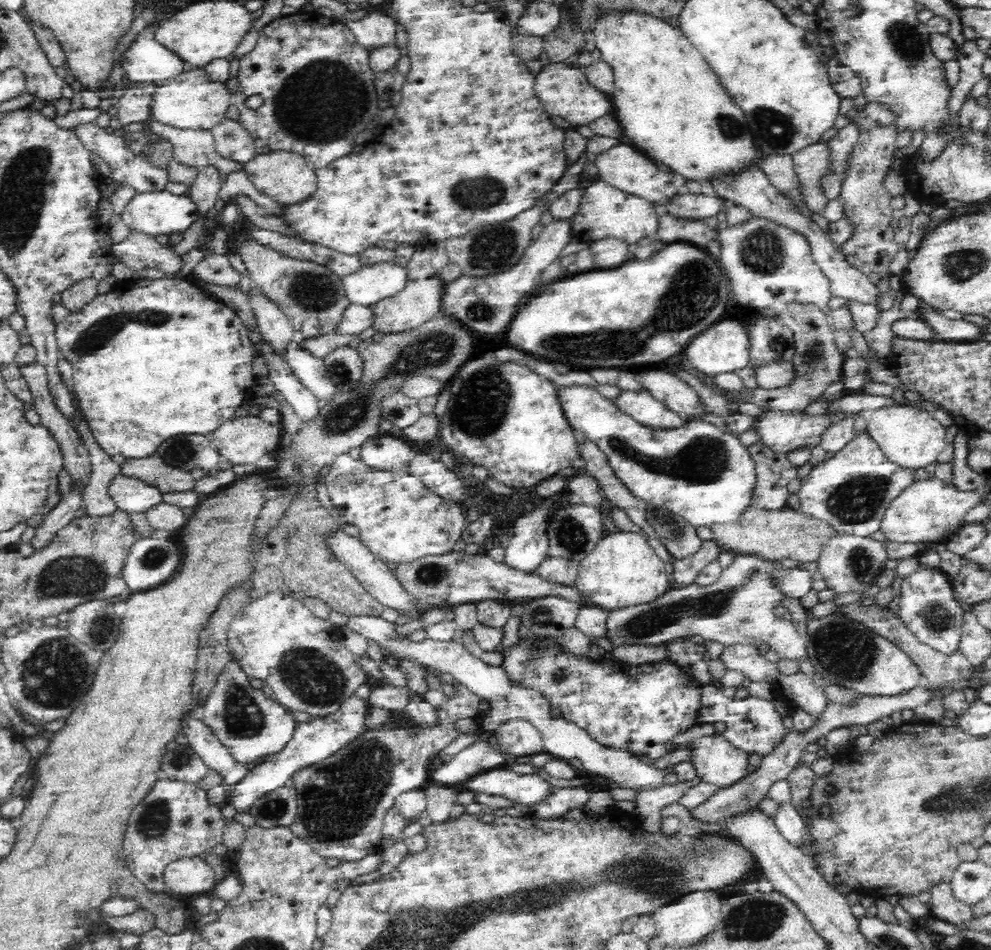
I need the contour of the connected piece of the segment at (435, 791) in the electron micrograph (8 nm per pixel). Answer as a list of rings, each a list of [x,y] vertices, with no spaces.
[[[428,782],[423,791],[426,793],[426,812],[431,822],[438,824],[448,821],[448,816],[454,808],[457,791],[453,787],[432,782]]]

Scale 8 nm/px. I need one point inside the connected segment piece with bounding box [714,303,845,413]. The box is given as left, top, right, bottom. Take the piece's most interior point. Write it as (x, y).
(817, 360)

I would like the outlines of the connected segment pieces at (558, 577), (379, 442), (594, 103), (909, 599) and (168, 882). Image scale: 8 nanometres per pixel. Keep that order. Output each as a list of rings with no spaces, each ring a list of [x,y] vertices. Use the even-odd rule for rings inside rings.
[[[616,532],[602,538],[595,550],[579,563],[562,557],[548,557],[535,572],[548,582],[574,585],[584,596],[585,605],[600,607],[608,612],[643,605],[656,600],[673,587],[664,561],[654,553],[648,540],[642,532]]]
[[[378,434],[361,447],[361,460],[374,470],[403,471],[417,454],[399,434]]]
[[[566,62],[543,66],[542,70],[534,75],[534,91],[550,116],[560,116],[571,126],[588,125],[606,113],[613,114],[610,101],[588,82],[584,69],[566,65]]]
[[[921,566],[902,580],[899,596],[899,617],[908,630],[923,644],[931,646],[942,654],[959,650],[961,626],[965,611],[954,600],[951,579],[944,570]]]
[[[203,856],[180,858],[166,866],[164,872],[165,888],[174,894],[205,894],[217,884],[215,871]]]

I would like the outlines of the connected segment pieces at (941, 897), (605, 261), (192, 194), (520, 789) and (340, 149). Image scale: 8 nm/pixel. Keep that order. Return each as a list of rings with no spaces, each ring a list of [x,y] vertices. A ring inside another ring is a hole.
[[[950,883],[935,885],[929,892],[932,900],[928,906],[929,916],[956,926],[973,920],[970,905],[954,897]]]
[[[612,237],[589,243],[589,249],[593,256],[593,270],[615,269],[628,260],[628,245]]]
[[[214,166],[203,167],[189,187],[187,196],[194,201],[200,215],[214,207],[220,190],[219,170]]]
[[[509,764],[507,769],[490,769],[470,777],[466,781],[466,788],[490,796],[502,796],[530,808],[546,799],[553,786],[538,774],[517,774]]]
[[[304,10],[270,22],[260,30],[256,48],[240,58],[239,65],[238,89],[233,102],[240,111],[237,121],[250,133],[256,155],[275,151],[301,154],[315,171],[356,151],[354,138],[380,114],[377,90],[374,90],[374,76],[378,74],[369,66],[369,51],[342,22],[319,13]],[[254,94],[264,98],[264,103],[256,110],[246,106],[246,98]]]

